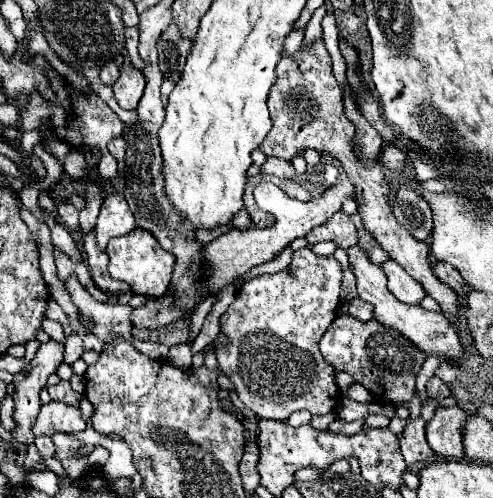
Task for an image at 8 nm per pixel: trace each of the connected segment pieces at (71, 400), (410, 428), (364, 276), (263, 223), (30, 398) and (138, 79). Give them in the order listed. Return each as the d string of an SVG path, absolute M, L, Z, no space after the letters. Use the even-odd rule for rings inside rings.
M60 380L60 384L48 386L48 394L52 396L52 400L64 402L64 404L76 404L76 408L80 408L82 394L76 394L76 392L72 390L72 386L70 386L68 380Z
M414 418L414 420L408 420L404 432L402 432L402 438L400 438L400 450L402 450L402 456L408 464L408 468L414 472L418 470L418 462L430 462L430 460L436 460L436 456L432 456L432 448L428 446L426 442L426 436L424 436L424 426L426 426L426 420L424 418Z
M352 246L346 250L350 264L352 264L352 272L356 274L356 284L358 284L358 296L366 302L370 302L374 306L374 318L390 328L400 330L402 336L406 336L408 340L412 340L420 350L424 350L426 354L438 354L444 360L456 360L464 354L460 338L456 328L450 326L450 322L440 314L440 312L428 312L422 306L408 306L402 304L400 300L394 298L394 294L388 290L386 282L388 278L384 276L384 268L380 264L374 264L368 258L368 252L362 250L360 246Z
M244 202L244 206L246 206L246 210L248 210L252 222L254 222L258 228L274 226L275 218L266 212L262 212L260 208L256 208L256 202Z
M50 338L48 342L40 344L40 348L38 348L34 360L30 362L30 366L26 368L26 372L16 374L16 380L14 380L14 386L16 386L14 420L16 420L18 428L12 432L12 436L18 442L22 442L22 444L34 442L30 428L40 412L38 394L46 386L48 376L54 374L62 362L64 362L64 344Z
M122 66L120 78L112 84L114 98L124 110L136 110L136 104L140 102L140 96L144 94L144 76L134 66Z

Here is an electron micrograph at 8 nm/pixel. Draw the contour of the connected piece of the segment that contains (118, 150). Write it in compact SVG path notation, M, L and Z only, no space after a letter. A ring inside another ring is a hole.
M116 138L116 140L112 140L112 144L108 144L108 150L110 150L110 154L116 160L124 160L124 156L126 156L126 142L122 138Z

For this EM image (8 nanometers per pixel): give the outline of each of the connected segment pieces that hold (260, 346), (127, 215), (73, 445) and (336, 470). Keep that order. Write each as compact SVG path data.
M308 246L292 254L290 266L276 274L262 274L244 282L236 294L236 300L220 318L220 330L230 338L230 344L216 344L216 358L220 370L232 380L236 392L246 408L258 418L288 420L296 410L308 410L312 414L330 414L338 406L340 388L334 378L332 364L324 362L318 342L326 328L332 324L334 310L340 304L340 280L342 268L334 256L316 256Z
M110 194L98 214L98 224L96 224L96 240L98 240L98 248L104 252L106 244L110 238L114 236L124 236L128 232L132 232L136 228L134 216L124 200L122 194Z
M66 432L54 434L52 440L54 440L54 444L56 444L56 458L58 458L58 460L74 458L74 456L78 456L78 450L86 446L86 444L82 444L80 440L76 440L76 436L66 434Z
M341 459L335 462L324 474L322 475L322 480L328 480L334 474L342 474L350 470L350 464L348 460Z

